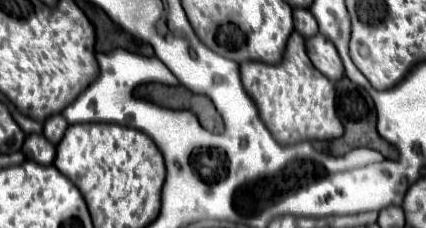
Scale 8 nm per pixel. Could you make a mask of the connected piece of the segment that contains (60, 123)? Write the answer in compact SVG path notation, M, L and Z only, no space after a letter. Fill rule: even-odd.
M54 114L44 122L44 136L56 146L62 140L66 128L68 128L68 122L64 120L64 116L62 114Z

